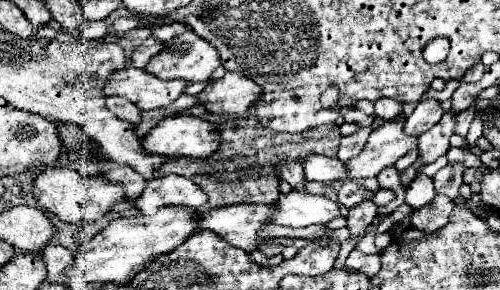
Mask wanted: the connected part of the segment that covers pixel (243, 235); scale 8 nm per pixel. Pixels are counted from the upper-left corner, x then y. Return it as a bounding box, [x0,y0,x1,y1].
[196,204,274,252]

